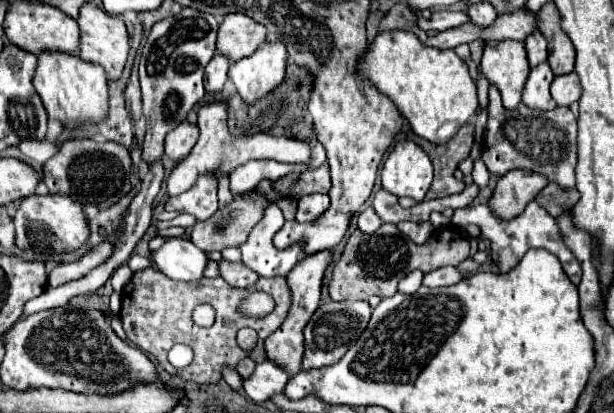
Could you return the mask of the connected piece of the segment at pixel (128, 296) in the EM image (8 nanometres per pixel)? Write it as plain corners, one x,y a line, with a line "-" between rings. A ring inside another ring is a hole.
145,268
133,274
133,278
129,280
129,284
123,288
123,302
121,302
121,322
123,322
123,330
127,332
127,338
145,354
151,354
157,358
157,362
169,372
175,374
183,380
195,380
195,382
219,382
221,380
221,366
231,366
235,368
237,362
241,362
243,358
253,358
255,362
263,362
265,358
265,348
263,342
269,334
273,334
273,330
277,330
277,326
281,326
281,322
285,320
287,312
291,306
291,294
289,294
289,286
287,280
281,276
273,276
273,278
259,278
251,288
233,288
229,286
223,278
201,278
195,282
177,282
171,278
165,278
161,272
153,270
153,268
-
261,290
273,296
275,300
275,310
265,316
265,318
245,318
239,314
237,304
251,292
-
197,304
211,304
217,310
217,318
215,324
211,328
201,328
195,326
195,322
191,320
191,312
-
239,328
253,328
259,334
257,346
247,352
243,348
237,346
235,334
-
173,344
187,344
193,350
193,362
185,368
175,368
169,364
167,360
167,352
171,350

